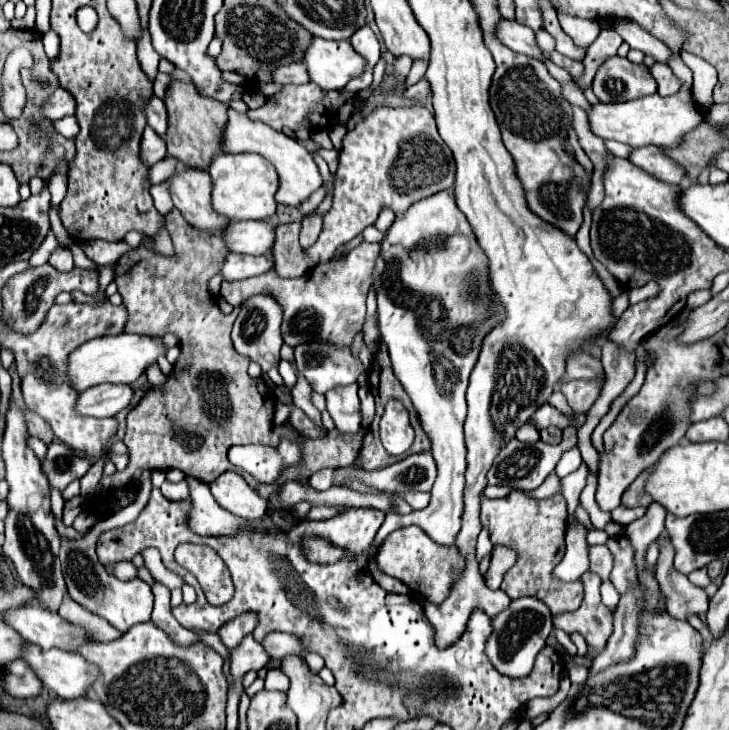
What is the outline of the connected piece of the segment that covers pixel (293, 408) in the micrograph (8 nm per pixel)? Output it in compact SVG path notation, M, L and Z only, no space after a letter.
M286 402L288 406L290 406L290 422L292 422L292 426L302 434L302 436L306 436L306 438L318 438L320 436L320 430L312 424L312 420L294 404L294 402Z

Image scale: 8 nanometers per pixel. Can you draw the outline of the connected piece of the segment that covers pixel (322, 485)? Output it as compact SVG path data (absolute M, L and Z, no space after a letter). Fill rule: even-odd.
M328 468L318 470L314 474L314 478L310 478L308 482L310 482L310 486L314 490L328 490L332 486L332 482L334 482L334 470L328 470Z

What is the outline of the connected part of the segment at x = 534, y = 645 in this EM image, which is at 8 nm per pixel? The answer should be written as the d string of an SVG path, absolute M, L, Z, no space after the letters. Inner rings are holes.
M518 598L510 606L492 618L494 632L486 642L486 656L492 666L508 678L526 678L532 668L538 652L546 646L546 638L552 632L552 614L538 598Z

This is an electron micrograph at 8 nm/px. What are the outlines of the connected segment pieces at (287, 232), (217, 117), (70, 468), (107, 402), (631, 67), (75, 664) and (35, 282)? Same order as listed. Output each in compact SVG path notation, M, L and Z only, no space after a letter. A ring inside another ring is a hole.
M300 222L276 228L276 242L272 254L276 262L276 272L282 278L296 278L312 268L310 260L302 256L302 246L298 244L298 232L300 232Z
M178 78L170 80L164 104L168 110L168 130L164 136L168 154L182 160L184 164L202 164L202 168L208 168L210 160L220 154L218 136L222 136L222 124L226 124L228 106L214 98L202 96L192 82Z
M52 442L48 446L44 472L52 486L56 486L60 492L74 480L80 480L92 466L90 458L84 458L76 454L72 448L68 448L62 442Z
M98 384L82 392L74 408L80 416L108 418L124 410L130 398L132 398L132 388L128 384Z
M610 56L602 68L598 68L592 80L592 90L600 102L620 102L620 98L632 100L654 94L656 80L644 64L634 64L628 58Z
M22 642L22 660L36 672L36 676L40 678L40 682L52 690L56 696L60 698L78 698L78 696L86 696L90 684L96 680L98 676L98 668L90 666L86 660L82 660L80 654L76 652L68 652L68 650L60 650L60 648L50 648L50 650L42 650L38 644L30 644L30 642Z
M50 264L30 268L18 276L12 276L6 282L6 286L2 290L2 300L4 300L2 322L6 324L8 330L14 330L14 332L22 332L22 334L36 332L40 328L40 324L44 322L50 306L54 304L54 300L60 292L80 290L84 294L94 294L98 290L98 286L97 270L84 270L84 268L74 267L72 272L64 274L64 272L58 272L56 268L52 268Z

